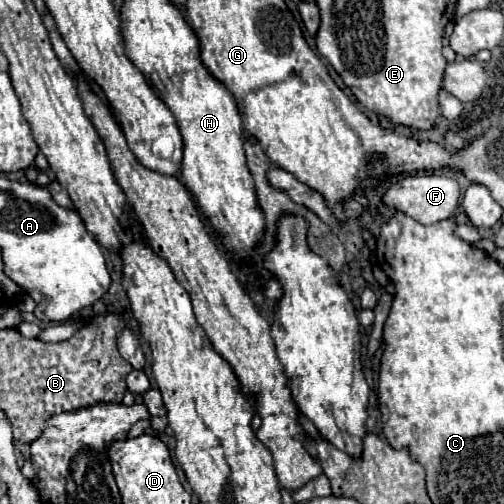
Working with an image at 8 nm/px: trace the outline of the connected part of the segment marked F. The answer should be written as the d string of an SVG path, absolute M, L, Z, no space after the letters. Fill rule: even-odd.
M441 174L405 176L397 184L389 186L389 190L383 194L381 200L385 206L395 208L395 210L415 218L421 224L435 224L439 220L447 220L453 216L453 210L459 204L459 184L453 178L447 178Z

